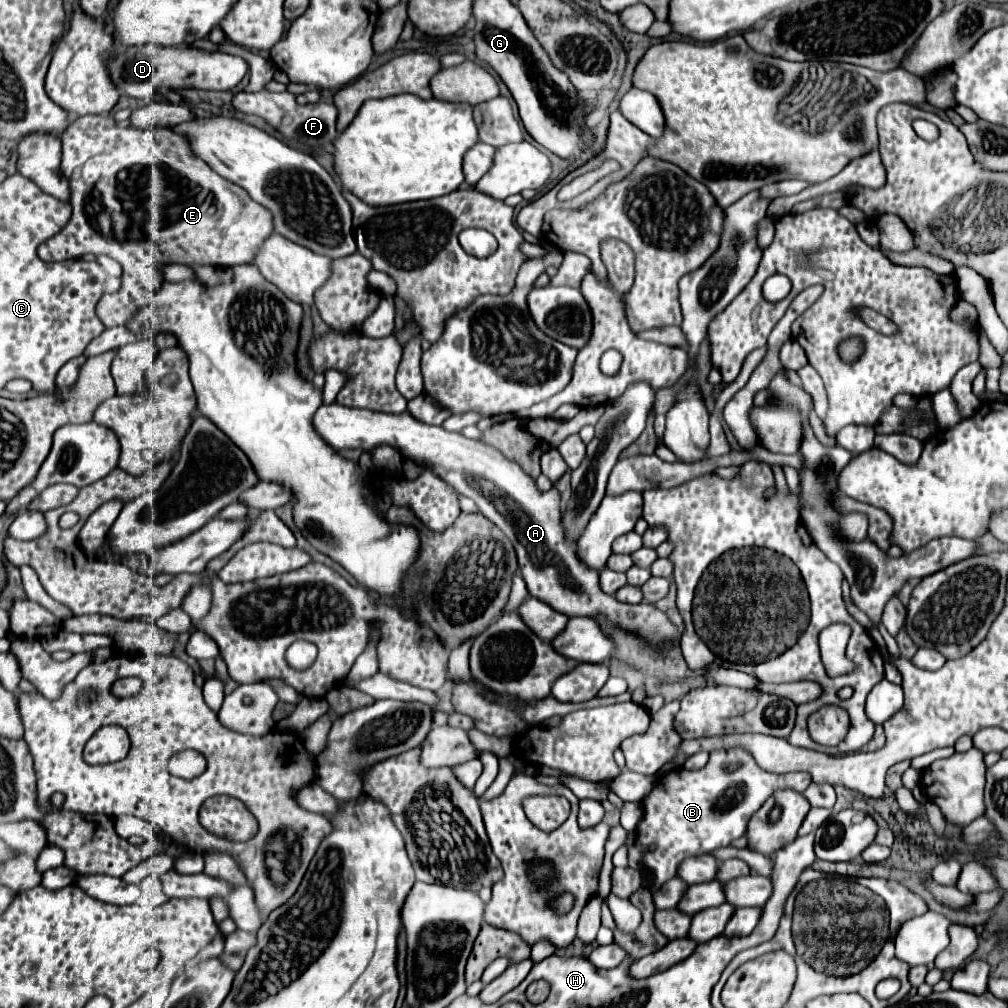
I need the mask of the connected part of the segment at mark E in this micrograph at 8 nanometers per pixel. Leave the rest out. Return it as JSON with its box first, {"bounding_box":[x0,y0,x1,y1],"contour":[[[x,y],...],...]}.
{"bounding_box":[39,114,273,328],"contour":[[[93,114],[93,116],[79,116],[75,118],[67,128],[65,132],[61,134],[61,142],[63,142],[63,162],[61,162],[61,170],[63,170],[63,176],[69,180],[69,190],[71,190],[71,208],[73,208],[73,214],[71,214],[71,220],[67,222],[67,226],[57,232],[53,238],[49,238],[47,242],[43,242],[39,246],[39,258],[45,260],[45,262],[61,262],[61,260],[69,260],[69,258],[81,258],[83,254],[107,254],[111,256],[113,260],[117,260],[123,268],[123,274],[121,274],[121,288],[113,294],[103,294],[101,300],[97,302],[97,316],[99,320],[107,326],[107,328],[113,328],[113,326],[123,326],[131,314],[145,306],[145,304],[151,304],[151,296],[155,292],[159,292],[161,284],[163,284],[163,274],[161,274],[161,268],[169,262],[177,262],[177,264],[209,264],[209,266],[237,266],[237,264],[249,264],[255,260],[259,248],[263,246],[263,242],[273,234],[273,214],[263,208],[261,204],[257,204],[255,200],[251,200],[251,196],[241,190],[237,184],[225,180],[223,176],[219,176],[217,172],[213,172],[213,168],[203,162],[201,158],[197,158],[191,150],[191,142],[187,136],[183,134],[177,134],[173,130],[165,130],[165,138],[157,136],[155,140],[149,140],[149,130],[129,130],[129,128],[121,128],[117,126],[117,122],[111,118],[111,116],[101,116],[101,114]]]}

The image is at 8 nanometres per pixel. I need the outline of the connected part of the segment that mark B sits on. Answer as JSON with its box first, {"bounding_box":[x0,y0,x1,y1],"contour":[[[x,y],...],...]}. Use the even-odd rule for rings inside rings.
{"bounding_box":[635,748,811,892],"contour":[[[743,748],[713,750],[705,770],[675,768],[667,772],[643,800],[643,818],[637,826],[635,840],[635,844],[643,848],[643,868],[651,872],[651,892],[657,892],[661,884],[675,878],[677,868],[685,858],[709,854],[741,838],[749,818],[777,788],[783,788],[783,784],[803,792],[811,784],[811,776],[807,772],[769,774],[761,770],[753,756]],[[729,762],[741,762],[741,768],[737,772],[725,772],[723,766]],[[653,842],[657,848],[651,852],[649,846]]]}

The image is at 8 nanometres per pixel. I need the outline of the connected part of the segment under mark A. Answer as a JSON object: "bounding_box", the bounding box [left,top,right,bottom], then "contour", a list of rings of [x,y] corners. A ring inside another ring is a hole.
{"bounding_box":[313,402,677,644],"contour":[[[337,402],[323,404],[315,412],[313,428],[331,448],[337,450],[361,448],[373,452],[373,448],[389,444],[403,456],[435,468],[443,480],[453,484],[453,488],[457,488],[457,492],[463,496],[471,498],[479,510],[511,540],[529,596],[539,598],[557,612],[565,612],[569,618],[607,616],[621,628],[635,630],[649,638],[653,644],[665,644],[667,640],[675,638],[677,628],[653,604],[623,604],[599,588],[599,572],[581,562],[575,542],[565,536],[559,510],[559,492],[555,488],[541,492],[535,484],[535,478],[525,474],[517,462],[505,458],[497,448],[479,440],[469,440],[457,432],[447,432],[441,426],[421,424],[409,412],[377,414],[371,410],[347,408]]]}

